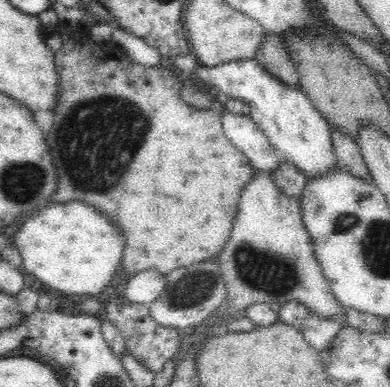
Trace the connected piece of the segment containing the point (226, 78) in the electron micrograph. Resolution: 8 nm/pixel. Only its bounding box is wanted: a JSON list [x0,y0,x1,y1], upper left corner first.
[196,57,338,176]

